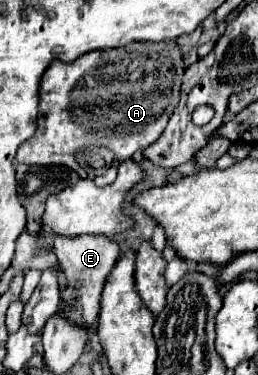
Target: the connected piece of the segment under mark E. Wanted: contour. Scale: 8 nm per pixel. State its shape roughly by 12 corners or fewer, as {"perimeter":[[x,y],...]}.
{"perimeter":[[55,236],[67,278],[59,308],[93,328],[121,254],[103,236]]}

